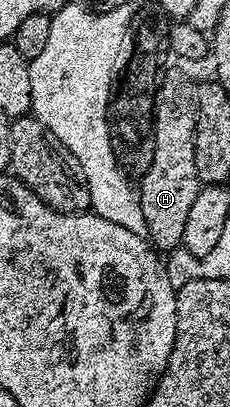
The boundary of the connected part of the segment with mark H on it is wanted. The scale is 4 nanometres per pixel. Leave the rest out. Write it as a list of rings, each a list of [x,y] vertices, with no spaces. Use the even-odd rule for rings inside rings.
[[[166,67],[155,98],[153,129],[155,130],[155,158],[139,180],[139,195],[143,220],[147,222],[148,239],[154,248],[182,247],[183,230],[191,202],[203,187],[195,170],[195,126],[197,125],[197,84],[181,68]]]

